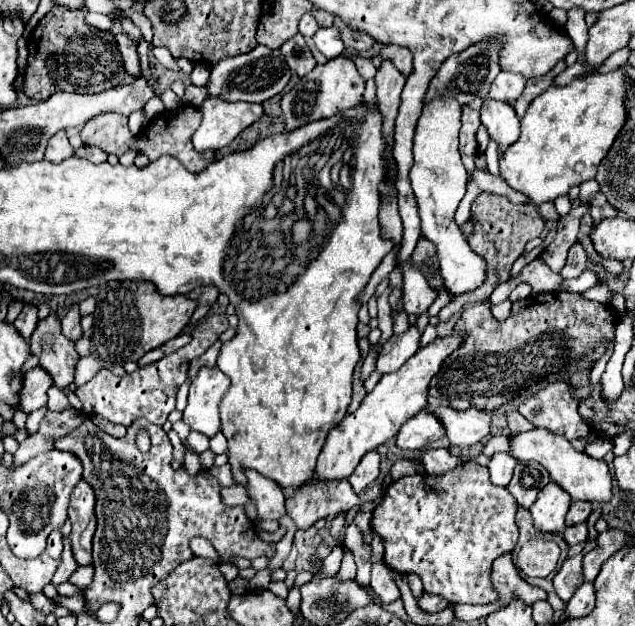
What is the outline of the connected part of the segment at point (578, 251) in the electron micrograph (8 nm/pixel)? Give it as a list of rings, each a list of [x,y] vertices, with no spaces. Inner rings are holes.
[[[576,242],[576,244],[570,248],[570,252],[568,252],[568,262],[566,262],[566,266],[562,268],[560,274],[562,274],[564,278],[578,278],[578,276],[586,270],[586,264],[588,264],[588,256],[586,256],[582,244]]]

